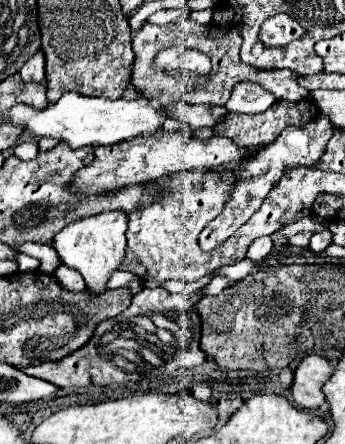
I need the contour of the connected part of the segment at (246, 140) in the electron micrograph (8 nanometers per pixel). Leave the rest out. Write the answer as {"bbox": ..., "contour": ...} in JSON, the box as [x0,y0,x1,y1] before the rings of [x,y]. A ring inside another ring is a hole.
{"bbox":[215,98,319,148],"contour":[[[309,98],[307,100],[299,100],[299,102],[275,102],[269,110],[265,110],[261,114],[253,114],[253,116],[247,116],[247,114],[227,114],[215,126],[215,134],[217,136],[227,136],[229,140],[235,140],[235,144],[239,144],[241,148],[257,148],[257,146],[265,146],[265,144],[273,142],[283,128],[309,124],[317,116],[319,116],[319,108]]]}

